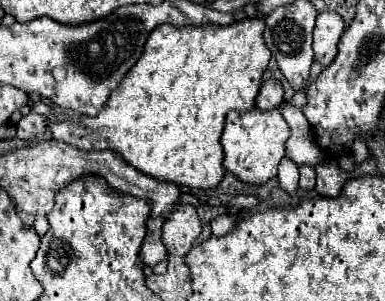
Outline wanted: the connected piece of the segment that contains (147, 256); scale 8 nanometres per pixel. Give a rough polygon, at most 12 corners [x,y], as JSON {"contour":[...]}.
{"contour":[[164,218],[146,220],[140,256],[148,266],[166,260],[162,242]]}

